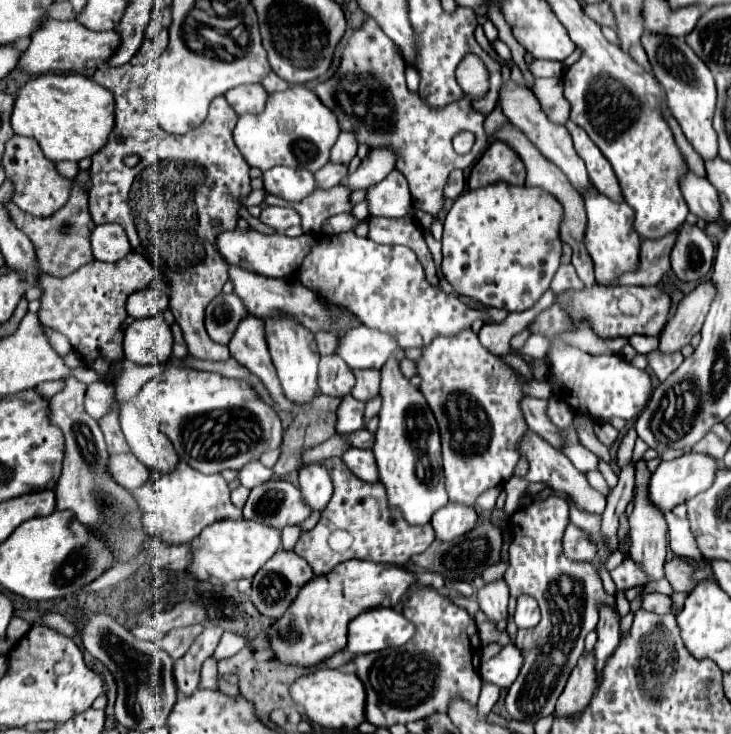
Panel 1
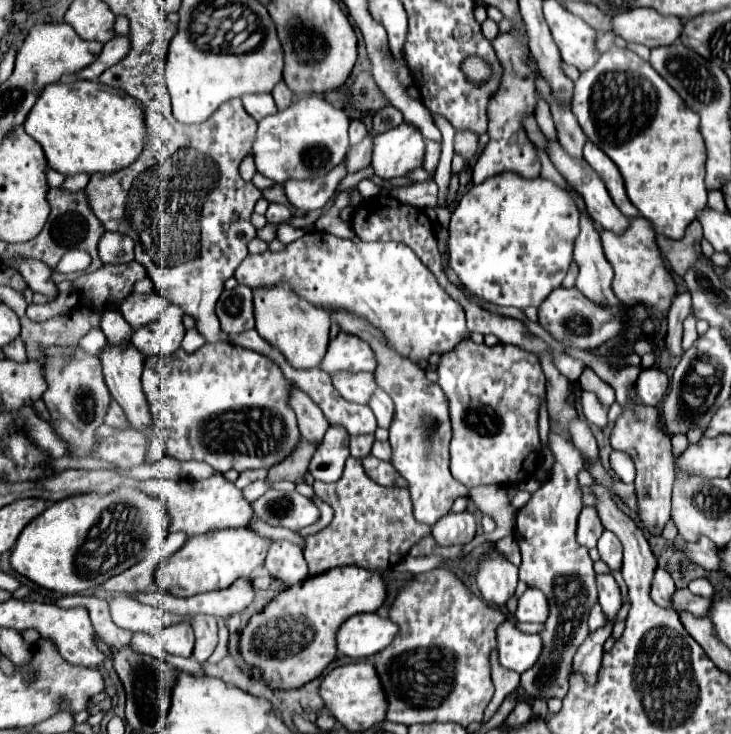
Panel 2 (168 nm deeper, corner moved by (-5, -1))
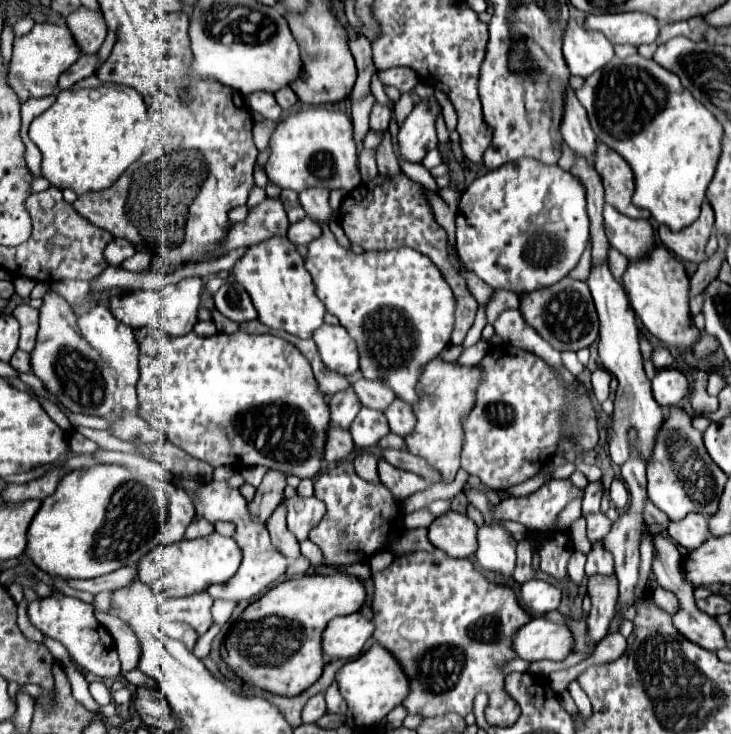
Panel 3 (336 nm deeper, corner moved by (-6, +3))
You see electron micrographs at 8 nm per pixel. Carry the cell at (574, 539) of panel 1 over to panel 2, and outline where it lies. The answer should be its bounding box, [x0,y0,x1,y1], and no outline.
[576,507,604,549]

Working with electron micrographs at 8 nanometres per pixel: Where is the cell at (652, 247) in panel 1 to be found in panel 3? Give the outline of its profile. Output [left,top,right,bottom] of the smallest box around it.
[659,201,713,263]

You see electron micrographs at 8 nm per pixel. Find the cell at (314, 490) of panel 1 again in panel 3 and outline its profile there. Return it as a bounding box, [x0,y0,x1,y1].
[329,387,361,429]

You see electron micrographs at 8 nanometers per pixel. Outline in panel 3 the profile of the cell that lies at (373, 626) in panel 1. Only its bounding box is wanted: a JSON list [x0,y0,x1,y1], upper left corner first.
[323,613,375,659]

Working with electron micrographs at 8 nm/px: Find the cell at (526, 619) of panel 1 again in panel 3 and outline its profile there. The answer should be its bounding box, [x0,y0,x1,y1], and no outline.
[521,579,563,615]

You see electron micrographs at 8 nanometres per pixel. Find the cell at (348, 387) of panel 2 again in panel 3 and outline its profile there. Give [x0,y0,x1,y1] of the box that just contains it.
[351,377,395,411]

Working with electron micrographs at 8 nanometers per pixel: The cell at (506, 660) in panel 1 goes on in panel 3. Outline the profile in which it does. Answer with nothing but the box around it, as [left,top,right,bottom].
[513,617,573,661]

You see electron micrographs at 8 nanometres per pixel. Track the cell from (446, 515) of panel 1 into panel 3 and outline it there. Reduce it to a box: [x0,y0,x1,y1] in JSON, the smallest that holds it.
[429,511,477,557]

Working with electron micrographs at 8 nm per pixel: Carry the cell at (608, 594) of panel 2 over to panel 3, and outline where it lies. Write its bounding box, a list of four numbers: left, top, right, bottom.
[585,541,615,577]

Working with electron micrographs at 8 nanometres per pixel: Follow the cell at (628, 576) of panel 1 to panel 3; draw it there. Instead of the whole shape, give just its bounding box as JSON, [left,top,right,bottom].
[653,587,679,613]

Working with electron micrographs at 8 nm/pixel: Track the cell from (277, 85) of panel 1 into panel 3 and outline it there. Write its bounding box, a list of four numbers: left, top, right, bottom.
[275,87,299,109]

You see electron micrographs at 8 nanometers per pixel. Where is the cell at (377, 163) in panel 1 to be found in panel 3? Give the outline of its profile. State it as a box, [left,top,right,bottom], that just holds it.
[397,101,441,163]

